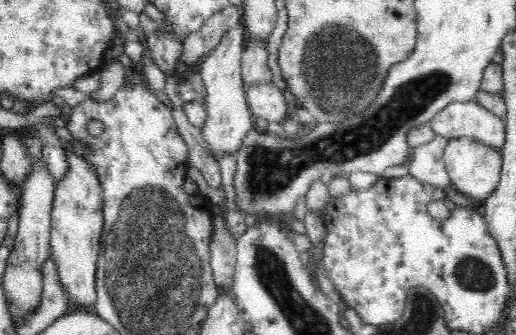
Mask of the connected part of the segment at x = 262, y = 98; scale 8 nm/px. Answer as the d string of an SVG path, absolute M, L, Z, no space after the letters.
M272 82L246 87L246 90L247 104L253 117L278 123L287 117L283 93Z

